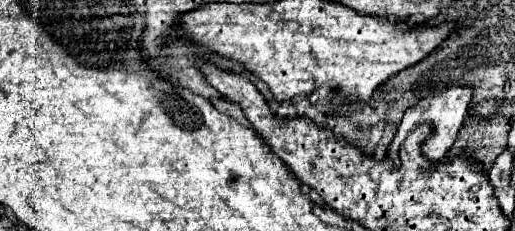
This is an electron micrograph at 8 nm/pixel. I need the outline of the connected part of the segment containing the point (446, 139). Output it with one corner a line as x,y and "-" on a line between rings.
451,87
447,89
445,93
437,95
437,97
427,97
427,99
421,99
415,107
407,109
401,123
399,123
399,129
389,145
389,151
387,151
387,159
391,163
395,163
395,167
399,167
399,149
407,137
409,131
413,131
415,127
419,125
429,125
431,127
431,133
427,135
427,139
421,143
421,155
427,157
431,163
437,163
445,157
445,153
451,149
455,137
457,137
457,131
461,129
463,125
463,119
467,115
467,105
471,101
471,87

